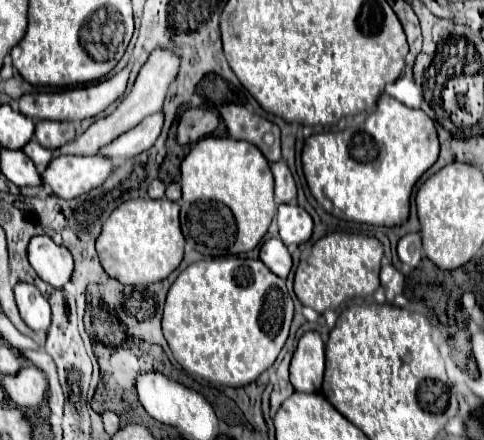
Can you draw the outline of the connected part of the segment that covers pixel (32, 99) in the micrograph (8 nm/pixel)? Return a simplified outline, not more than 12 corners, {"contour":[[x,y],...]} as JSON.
{"contour":[[131,66],[97,84],[23,94],[33,120],[93,118],[127,88]]}

